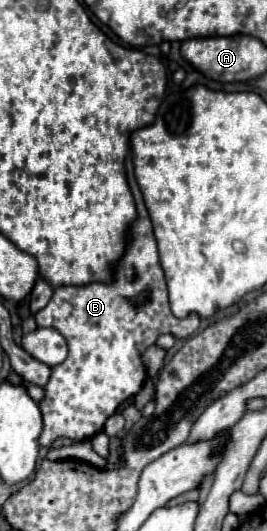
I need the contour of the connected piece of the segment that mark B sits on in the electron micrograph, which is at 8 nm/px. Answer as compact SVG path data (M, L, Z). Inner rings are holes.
M127 161L127 179L135 199L137 217L127 231L125 253L115 261L111 281L59 285L47 307L35 313L39 327L55 327L69 345L67 359L53 367L51 379L45 385L45 399L39 403L43 413L39 443L43 447L49 447L57 437L85 441L99 433L119 405L141 389L147 377L147 369L141 359L143 351L163 333L187 339L199 329L197 315L177 319L169 309L165 277L157 257L157 243L131 161ZM143 293L147 293L147 301L143 305L135 305L137 297Z

